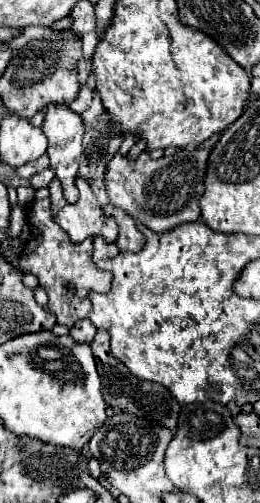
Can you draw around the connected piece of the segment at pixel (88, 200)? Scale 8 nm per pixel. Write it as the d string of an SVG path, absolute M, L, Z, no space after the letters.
M55 178L49 184L49 190L51 190L49 198L51 198L53 218L69 234L69 238L73 242L81 242L89 236L101 234L103 220L105 220L105 214L99 206L95 194L91 192L87 180L77 178L77 188L79 188L79 200L75 204L65 204L63 206L63 192L61 192L59 180Z

